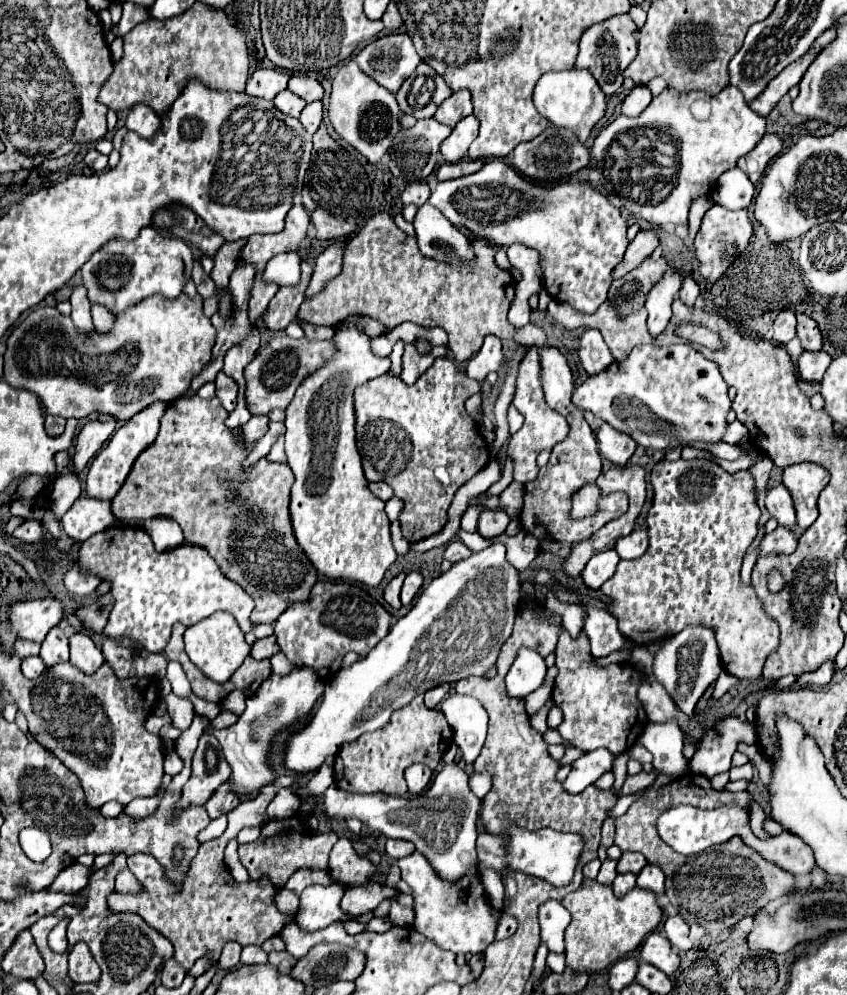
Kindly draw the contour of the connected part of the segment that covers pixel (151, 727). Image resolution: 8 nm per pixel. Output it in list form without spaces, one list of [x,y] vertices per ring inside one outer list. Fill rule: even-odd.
[[[151,713],[144,722],[144,727],[147,731],[159,734],[160,729],[167,723],[171,723],[171,718],[169,715],[165,715],[165,717],[159,717],[155,715],[154,713]]]

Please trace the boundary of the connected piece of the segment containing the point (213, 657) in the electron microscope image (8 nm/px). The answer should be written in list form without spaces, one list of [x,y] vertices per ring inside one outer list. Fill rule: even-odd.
[[[215,613],[185,631],[185,653],[199,671],[203,671],[217,683],[225,683],[241,667],[241,663],[249,655],[249,649],[251,645],[245,641],[243,631],[239,629],[235,617],[231,617],[229,613]]]

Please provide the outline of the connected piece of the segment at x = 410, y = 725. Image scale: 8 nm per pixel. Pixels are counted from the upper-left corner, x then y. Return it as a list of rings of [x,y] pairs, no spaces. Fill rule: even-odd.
[[[423,695],[415,697],[403,709],[397,709],[391,715],[391,721],[373,733],[363,733],[357,741],[343,743],[335,757],[335,785],[345,791],[359,793],[377,793],[383,791],[387,795],[405,795],[405,769],[413,763],[423,763],[431,769],[437,769],[441,757],[447,747],[453,743],[451,727],[447,719],[437,709],[427,709],[423,705]]]

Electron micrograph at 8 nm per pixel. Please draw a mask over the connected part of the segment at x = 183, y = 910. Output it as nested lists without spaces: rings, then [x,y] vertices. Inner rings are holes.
[[[297,774],[278,777],[273,785],[264,787],[254,799],[243,799],[227,814],[228,827],[217,839],[207,841],[199,847],[197,857],[191,861],[187,879],[181,889],[173,887],[165,875],[159,861],[147,853],[135,853],[127,859],[133,875],[145,885],[145,891],[139,895],[111,893],[107,903],[111,911],[131,911],[139,913],[151,927],[161,931],[175,947],[175,959],[185,969],[191,969],[193,963],[205,953],[213,953],[213,963],[217,963],[219,953],[227,941],[239,941],[241,945],[261,945],[265,939],[281,933],[283,925],[293,917],[287,917],[275,907],[275,889],[263,887],[255,881],[237,883],[225,863],[223,851],[228,842],[236,838],[245,827],[262,827],[269,820],[266,809],[281,787],[290,787],[297,779]]]

